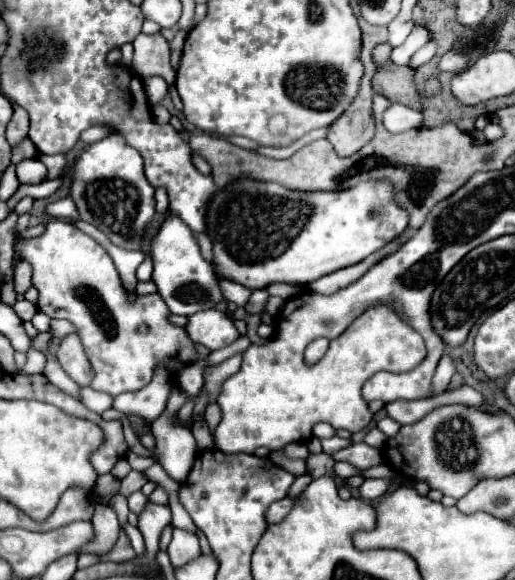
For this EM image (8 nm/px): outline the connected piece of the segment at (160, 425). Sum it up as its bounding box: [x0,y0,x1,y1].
[151,384,197,482]

